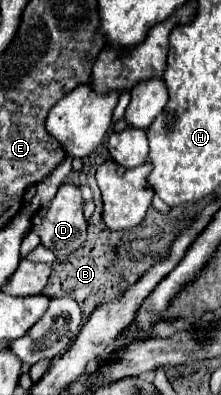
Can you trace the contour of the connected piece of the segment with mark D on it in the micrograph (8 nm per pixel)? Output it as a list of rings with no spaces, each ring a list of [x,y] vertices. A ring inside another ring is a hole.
[[[62,184],[58,194],[50,202],[48,208],[36,212],[32,216],[32,232],[36,232],[42,240],[42,246],[50,248],[56,258],[66,258],[74,250],[78,250],[86,240],[86,220],[82,214],[82,194],[76,184]]]

